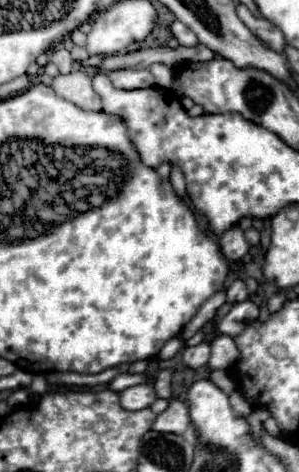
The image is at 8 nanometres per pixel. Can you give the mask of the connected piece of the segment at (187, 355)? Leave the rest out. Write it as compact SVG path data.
M199 343L195 347L183 349L183 363L191 369L203 367L211 357L211 345L209 343Z

